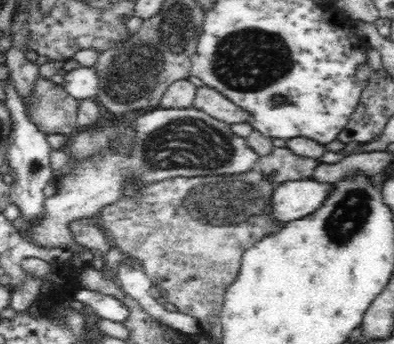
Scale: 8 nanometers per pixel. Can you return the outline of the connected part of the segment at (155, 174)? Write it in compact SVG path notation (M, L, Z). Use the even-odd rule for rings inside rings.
M150 109L138 117L134 129L134 141L130 141L128 149L134 149L134 157L114 157L114 153L106 153L102 161L90 161L90 165L82 165L66 185L57 185L57 193L46 198L46 205L43 206L42 214L38 218L40 223L32 229L34 241L40 248L67 248L76 254L82 254L89 250L85 246L80 246L78 242L72 242L72 237L68 233L67 221L82 217L90 219L90 215L97 215L96 211L107 205L116 203L118 198L123 198L121 185L124 182L132 184L152 184L168 180L174 177L197 177L197 176L232 176L246 175L254 170L259 159L258 153L252 151L246 144L246 139L234 135L228 124L214 119L214 117L202 111L191 109Z

